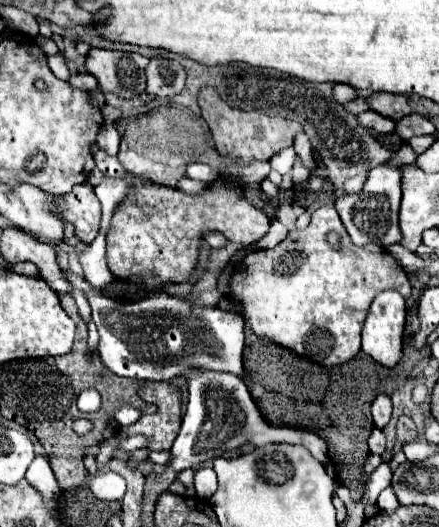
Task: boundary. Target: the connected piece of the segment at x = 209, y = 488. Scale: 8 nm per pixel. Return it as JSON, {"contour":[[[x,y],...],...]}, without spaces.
{"contour":[[[201,466],[195,472],[195,490],[197,490],[197,498],[209,500],[215,490],[217,490],[217,474],[211,466]]]}

